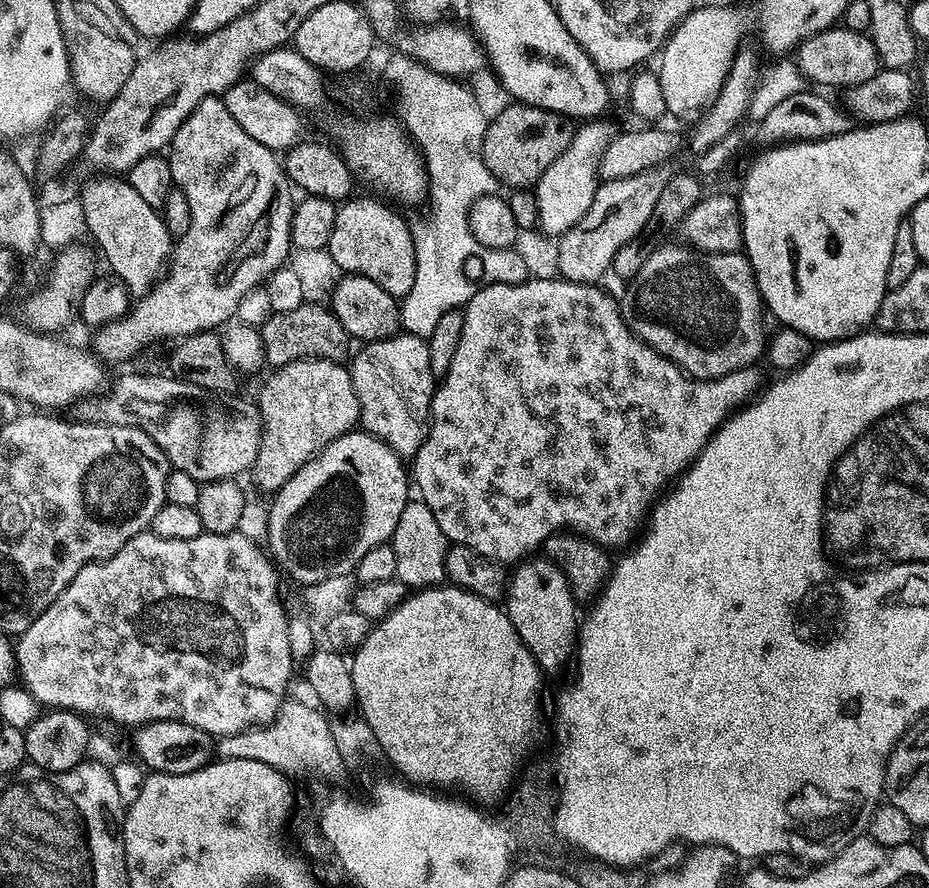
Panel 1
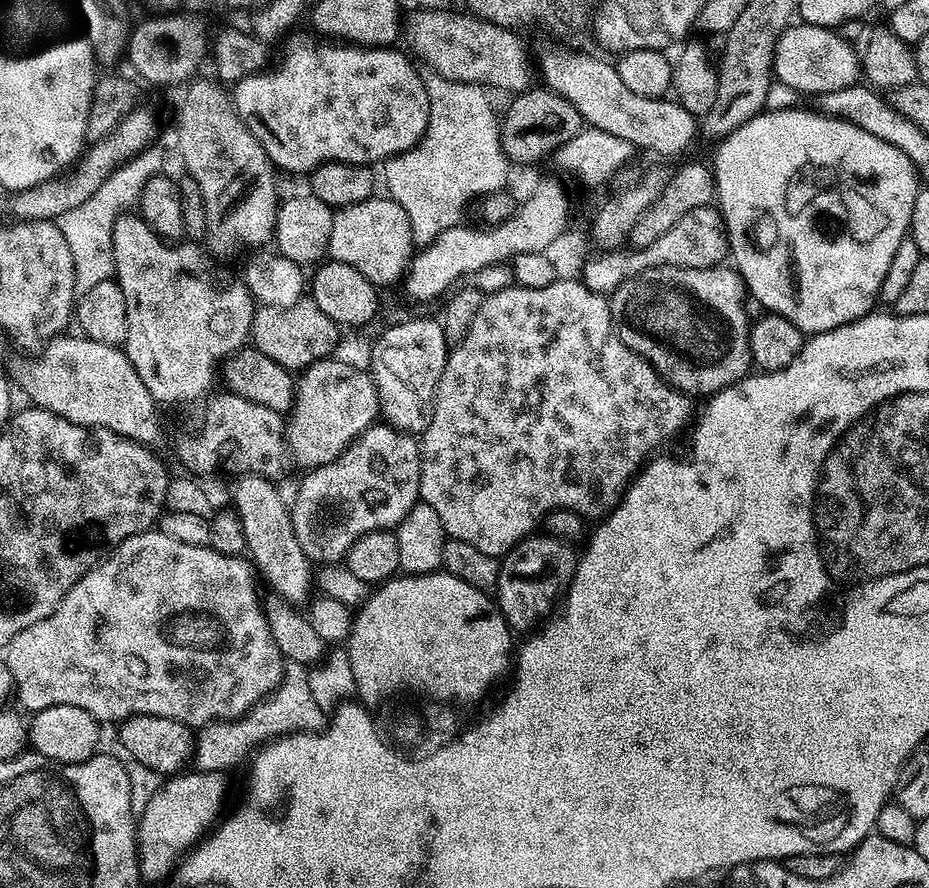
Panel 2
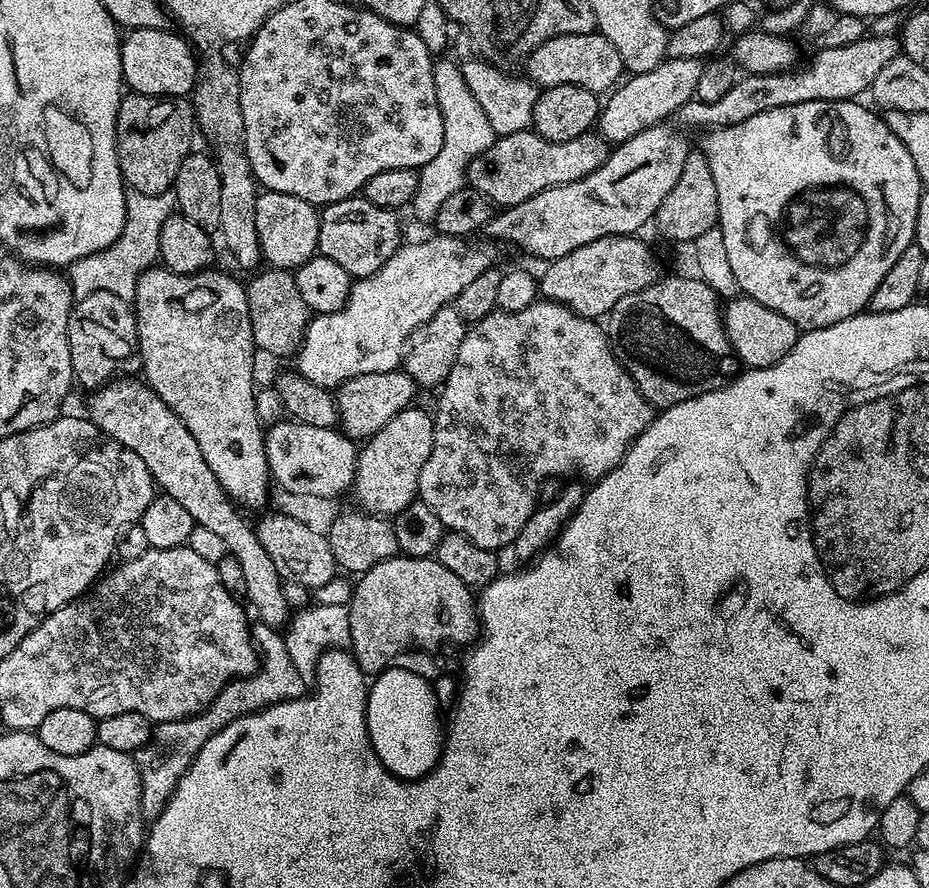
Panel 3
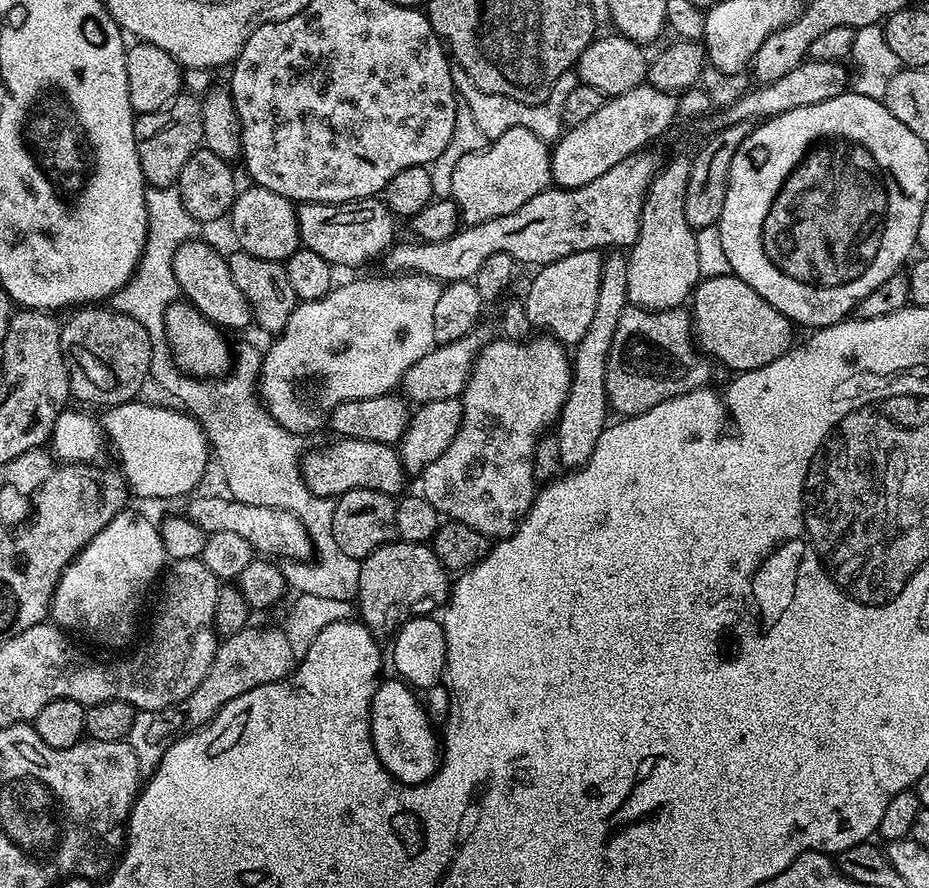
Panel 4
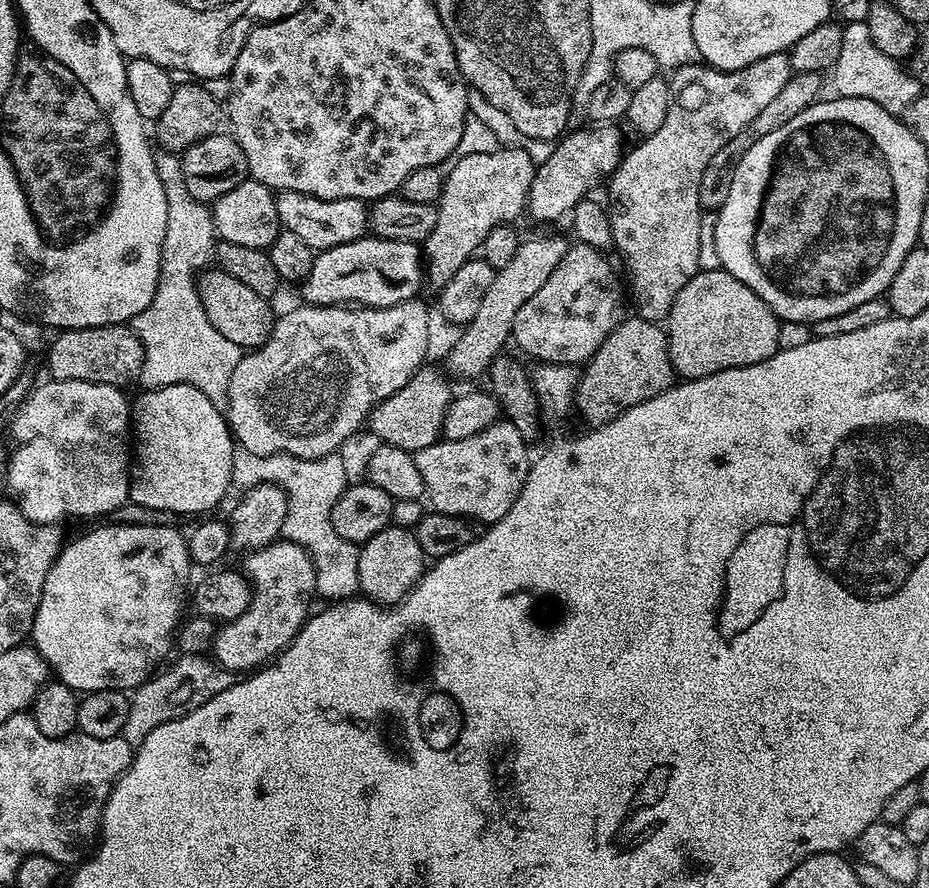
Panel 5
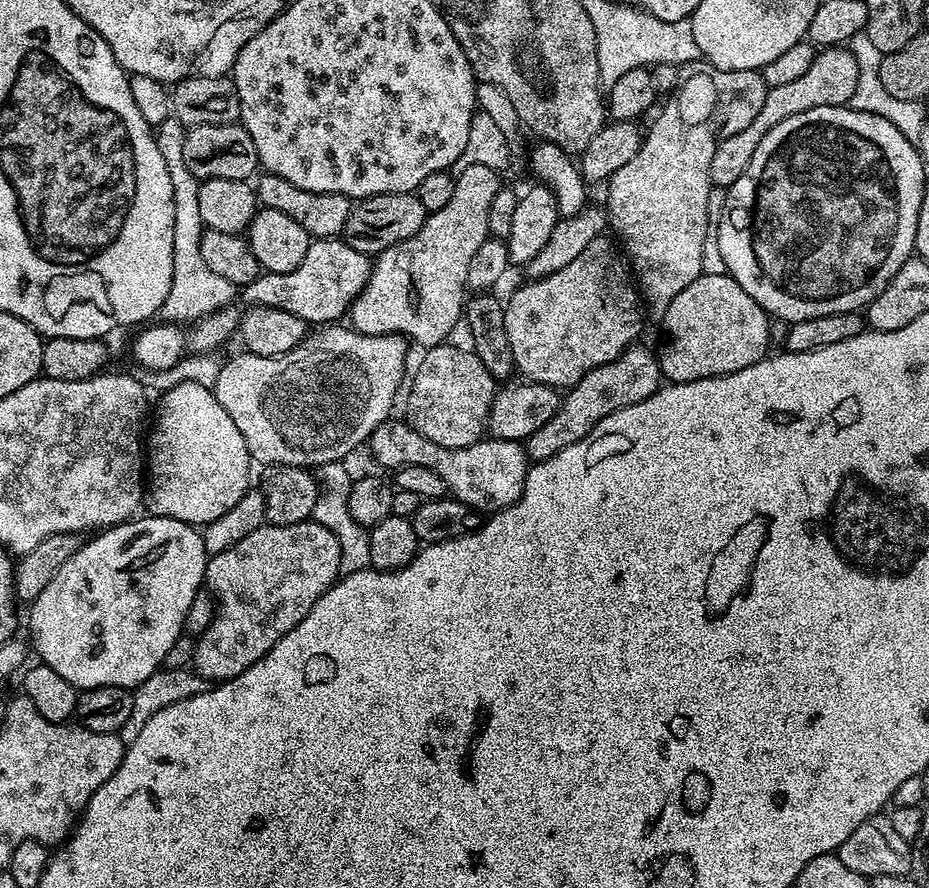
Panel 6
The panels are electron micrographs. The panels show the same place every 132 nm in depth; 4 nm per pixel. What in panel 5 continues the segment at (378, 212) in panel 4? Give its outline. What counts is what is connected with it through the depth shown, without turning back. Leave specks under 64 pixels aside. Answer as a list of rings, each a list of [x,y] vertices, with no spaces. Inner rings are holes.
[[[276,192],[276,205],[281,229],[302,238],[302,242],[306,242],[306,246],[314,250],[342,246],[346,242],[360,239],[368,232],[369,205],[362,200],[323,200],[301,192]]]

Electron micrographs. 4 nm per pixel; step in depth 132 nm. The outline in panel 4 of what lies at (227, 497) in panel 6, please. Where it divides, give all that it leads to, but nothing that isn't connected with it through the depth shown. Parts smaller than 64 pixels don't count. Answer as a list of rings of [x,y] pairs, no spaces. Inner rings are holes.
[[[140,398],[128,400],[124,404],[105,407],[102,414],[105,437],[116,447],[116,456],[120,459],[119,471],[124,477],[128,491],[133,497],[141,496],[144,500],[172,500],[175,496],[187,497],[195,493],[204,471],[210,464],[210,445],[208,435],[195,416],[179,407],[163,408],[160,404],[143,404]],[[176,428],[180,428],[180,441],[175,444]],[[153,440],[156,445],[148,452],[148,443]],[[188,492],[188,493],[187,493]]]

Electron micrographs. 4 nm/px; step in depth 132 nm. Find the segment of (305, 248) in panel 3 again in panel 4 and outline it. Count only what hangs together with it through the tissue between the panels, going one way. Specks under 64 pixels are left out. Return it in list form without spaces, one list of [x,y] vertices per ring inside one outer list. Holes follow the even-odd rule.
[[[248,186],[245,192],[244,189],[237,191],[230,213],[232,236],[236,239],[235,247],[246,254],[254,254],[254,258],[288,261],[302,246],[296,209],[297,205],[293,201],[282,194],[274,194],[274,190]]]

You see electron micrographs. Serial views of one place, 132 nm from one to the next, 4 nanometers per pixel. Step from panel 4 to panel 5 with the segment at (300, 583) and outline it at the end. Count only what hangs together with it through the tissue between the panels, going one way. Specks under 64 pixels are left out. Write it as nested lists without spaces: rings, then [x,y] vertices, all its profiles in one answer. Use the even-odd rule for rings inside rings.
[[[160,150],[157,153],[155,179],[166,194],[168,225],[166,238],[162,242],[162,262],[156,273],[158,286],[154,290],[154,298],[149,299],[150,306],[146,306],[146,310],[140,311],[130,321],[131,329],[144,344],[144,365],[138,380],[140,384],[144,383],[145,389],[161,388],[171,384],[189,384],[202,390],[202,394],[206,394],[206,398],[210,398],[210,402],[214,402],[216,408],[224,410],[228,406],[230,378],[234,374],[234,366],[238,366],[242,349],[234,346],[234,342],[222,338],[222,334],[218,334],[218,330],[210,326],[210,318],[206,316],[200,297],[198,277],[213,263],[218,243],[216,227],[212,221],[212,210],[209,205],[194,198],[190,190],[186,190],[186,178],[182,178],[180,156],[167,150]],[[237,447],[232,463],[232,482],[237,489],[244,488],[240,490],[256,490],[266,484],[276,484],[288,495],[288,513],[282,536],[311,554],[316,567],[316,595],[321,601],[351,600],[360,592],[360,549],[342,538],[342,534],[334,530],[332,521],[334,502],[338,502],[338,498],[350,483],[338,452],[331,452],[329,456],[317,460],[307,460],[285,452],[278,456],[259,456],[250,454],[250,450]]]

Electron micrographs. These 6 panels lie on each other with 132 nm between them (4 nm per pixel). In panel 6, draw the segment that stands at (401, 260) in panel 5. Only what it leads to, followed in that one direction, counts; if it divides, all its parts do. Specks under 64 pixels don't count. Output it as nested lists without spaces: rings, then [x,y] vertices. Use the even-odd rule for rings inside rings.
[[[316,238],[311,241],[306,250],[306,258],[302,258],[302,262],[298,262],[298,266],[294,270],[289,272],[264,272],[258,279],[249,284],[243,285],[242,288],[242,300],[244,296],[245,305],[248,306],[259,306],[261,308],[277,308],[278,310],[286,310],[286,314],[294,314],[298,318],[302,318],[305,322],[305,325],[308,326],[328,326],[333,322],[339,321],[336,320],[340,315],[347,313],[352,307],[352,303],[356,301],[358,294],[366,286],[366,282],[370,278],[372,273],[373,261],[370,259],[369,253],[359,252],[354,250],[354,246],[350,246],[345,242],[343,238]]]

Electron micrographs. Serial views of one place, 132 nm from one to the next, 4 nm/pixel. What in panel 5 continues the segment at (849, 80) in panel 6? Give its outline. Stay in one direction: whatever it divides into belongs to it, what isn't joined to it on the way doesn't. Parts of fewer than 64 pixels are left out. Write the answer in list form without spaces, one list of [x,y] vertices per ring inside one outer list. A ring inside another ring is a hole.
[[[818,72],[795,73],[790,82],[786,82],[786,87],[778,93],[778,98],[774,98],[774,102],[769,102],[763,108],[762,114],[758,114],[758,118],[754,118],[754,122],[750,122],[750,126],[742,130],[742,134],[730,138],[730,142],[726,142],[726,146],[722,146],[722,150],[718,150],[714,158],[710,158],[710,166],[706,166],[706,174],[702,174],[702,186],[698,186],[701,209],[719,210],[722,207],[726,202],[726,194],[730,194],[730,182],[734,182],[734,170],[736,164],[742,162],[742,154],[746,154],[746,150],[750,150],[750,146],[754,146],[758,138],[766,138],[770,130],[778,130],[778,126],[790,122],[794,114],[802,114],[802,110],[817,103],[822,96],[820,91],[824,88],[824,80],[825,77]]]

